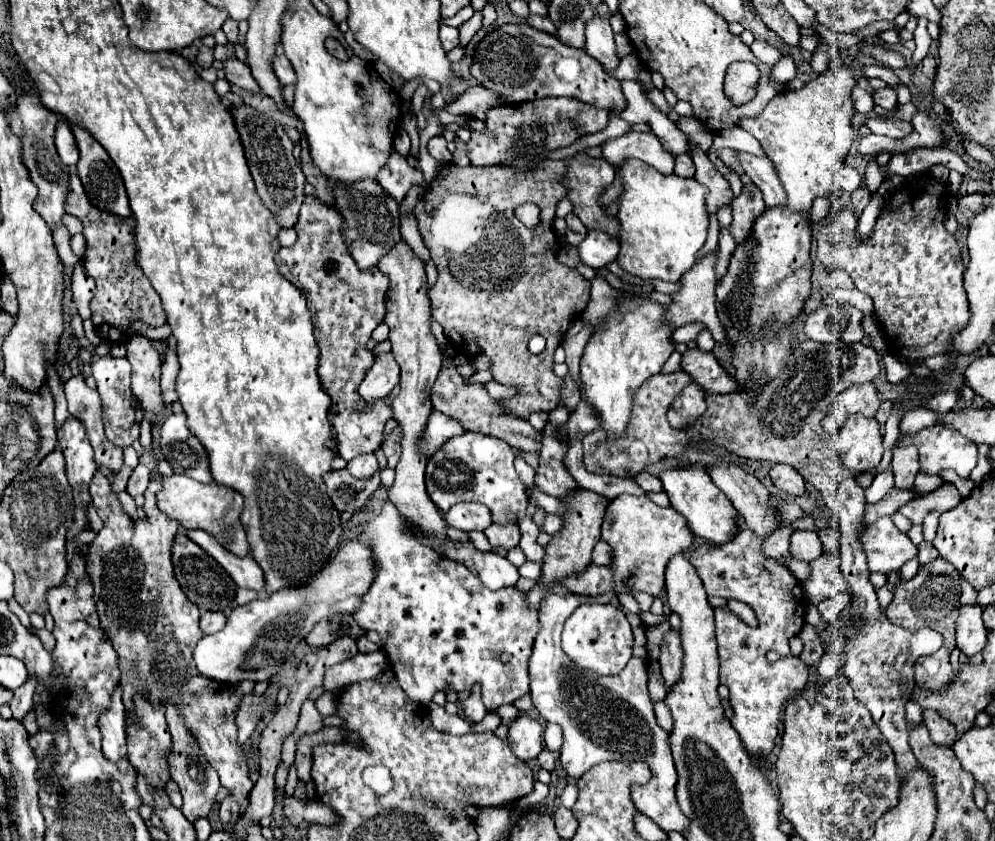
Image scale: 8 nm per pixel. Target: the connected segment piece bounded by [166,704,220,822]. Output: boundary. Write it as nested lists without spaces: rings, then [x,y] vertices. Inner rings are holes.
[[[172,704],[166,706],[166,720],[168,720],[170,734],[172,734],[172,742],[174,742],[174,750],[168,754],[168,758],[170,758],[170,770],[172,770],[172,780],[180,786],[180,792],[182,792],[182,798],[184,798],[182,814],[190,822],[194,822],[198,818],[208,818],[208,814],[210,814],[210,810],[212,810],[212,806],[216,802],[218,790],[220,790],[218,774],[208,764],[208,760],[204,758],[204,752],[200,750],[196,738],[186,728],[186,724],[184,724],[182,716],[178,714],[176,706],[172,706]]]

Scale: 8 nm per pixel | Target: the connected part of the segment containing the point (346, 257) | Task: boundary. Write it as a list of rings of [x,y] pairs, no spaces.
[[[306,196],[294,230],[298,234],[296,242],[290,248],[278,250],[278,270],[284,278],[296,284],[308,300],[314,316],[314,336],[320,346],[318,374],[324,390],[332,398],[328,420],[336,430],[338,454],[344,460],[352,460],[358,454],[374,452],[382,444],[382,430],[392,418],[392,408],[386,402],[378,402],[376,408],[366,408],[364,400],[356,392],[374,362],[374,354],[366,350],[366,342],[384,318],[388,278],[384,278],[376,268],[362,274],[344,244],[340,214],[330,206],[320,204],[318,198]]]

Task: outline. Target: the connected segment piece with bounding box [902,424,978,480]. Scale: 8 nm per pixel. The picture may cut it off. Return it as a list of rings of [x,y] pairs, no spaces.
[[[940,424],[902,440],[902,446],[910,444],[918,446],[920,466],[926,474],[938,474],[944,468],[952,468],[960,478],[968,480],[978,462],[976,444],[962,434],[956,434],[956,430],[948,430]]]

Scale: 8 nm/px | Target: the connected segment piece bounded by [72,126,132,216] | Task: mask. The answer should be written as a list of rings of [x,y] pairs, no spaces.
[[[72,126],[72,132],[76,136],[78,148],[80,148],[80,160],[78,160],[78,176],[82,180],[82,186],[90,198],[90,202],[104,210],[104,212],[112,212],[112,214],[120,214],[120,216],[130,216],[130,206],[128,206],[128,196],[126,196],[126,188],[122,182],[122,176],[118,172],[118,168],[114,166],[114,162],[110,160],[108,152],[96,142],[96,138],[92,138],[86,130]]]

